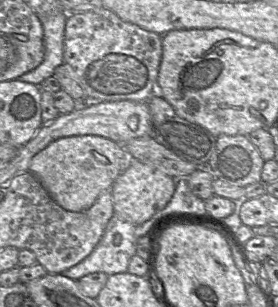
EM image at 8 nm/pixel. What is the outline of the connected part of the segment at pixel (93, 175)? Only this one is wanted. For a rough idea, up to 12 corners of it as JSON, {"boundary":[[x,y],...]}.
{"boundary":[[96,135],[53,141],[29,172],[61,208],[89,209],[131,160]]}

